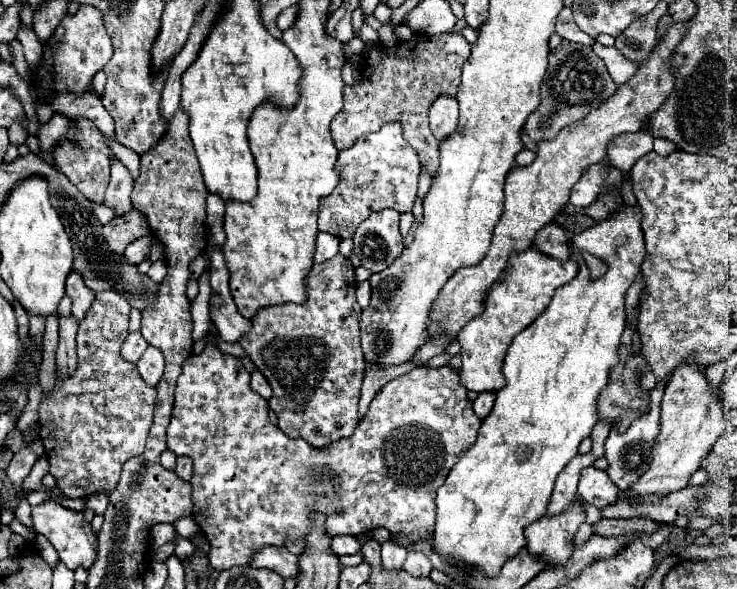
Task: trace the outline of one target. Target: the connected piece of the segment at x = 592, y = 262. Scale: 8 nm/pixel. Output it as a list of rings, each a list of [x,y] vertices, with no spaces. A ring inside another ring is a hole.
[[[583,254],[585,256],[585,262],[587,262],[587,266],[589,266],[589,270],[591,270],[591,276],[593,278],[597,278],[597,276],[601,276],[601,274],[605,274],[605,264],[601,262],[601,260],[597,260],[595,256],[591,256],[591,254]]]

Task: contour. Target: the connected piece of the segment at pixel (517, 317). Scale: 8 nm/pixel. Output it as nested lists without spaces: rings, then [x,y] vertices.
[[[531,244],[523,252],[515,252],[509,258],[507,268],[503,270],[501,278],[493,282],[483,300],[483,312],[471,318],[459,332],[457,342],[461,344],[461,384],[467,390],[487,392],[499,390],[505,380],[501,374],[501,364],[507,354],[507,348],[517,332],[527,328],[547,306],[555,292],[555,288],[571,282],[577,276],[577,262],[575,260],[555,260]]]

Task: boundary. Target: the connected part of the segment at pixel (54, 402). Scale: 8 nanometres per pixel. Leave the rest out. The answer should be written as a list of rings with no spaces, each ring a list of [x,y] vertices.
[[[103,290],[93,300],[87,316],[80,321],[76,336],[77,372],[69,376],[65,382],[57,382],[55,390],[41,402],[39,408],[39,422],[41,422],[41,440],[45,446],[45,454],[51,464],[51,474],[57,478],[57,486],[65,492],[67,498],[87,498],[91,494],[107,494],[115,490],[123,464],[133,458],[141,456],[145,450],[147,434],[153,424],[153,408],[157,390],[147,386],[137,372],[135,364],[127,364],[119,348],[127,338],[127,322],[129,322],[129,302],[111,290]]]

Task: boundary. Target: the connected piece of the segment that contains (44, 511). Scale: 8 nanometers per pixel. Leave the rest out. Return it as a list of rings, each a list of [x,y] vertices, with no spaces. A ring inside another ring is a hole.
[[[45,500],[37,506],[33,506],[33,526],[39,534],[47,536],[47,540],[55,546],[55,550],[59,552],[59,558],[67,564],[67,568],[75,570],[77,566],[89,568],[95,562],[95,532],[91,530],[91,526],[83,520],[81,512],[69,510],[65,506],[61,506],[57,500]]]

